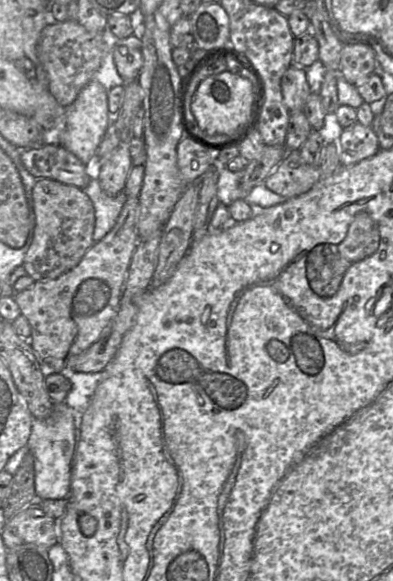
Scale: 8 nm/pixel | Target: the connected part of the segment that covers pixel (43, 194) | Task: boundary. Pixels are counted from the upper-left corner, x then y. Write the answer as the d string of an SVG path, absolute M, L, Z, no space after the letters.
M37 179L32 189L33 210L36 218L34 236L25 254L22 266L34 281L56 279L74 268L95 243L95 209L93 202L84 190L52 179Z

